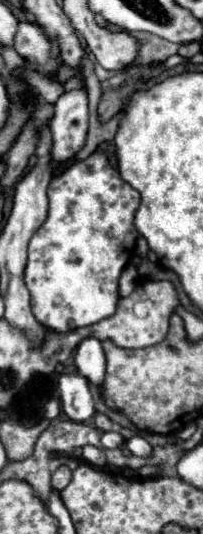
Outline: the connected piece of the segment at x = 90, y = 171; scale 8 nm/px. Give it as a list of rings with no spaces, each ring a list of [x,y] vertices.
[[[101,143],[85,161],[73,163],[67,171],[53,177],[47,189],[49,215],[29,241],[29,261],[25,267],[25,285],[31,293],[33,315],[39,323],[57,333],[69,333],[79,327],[93,325],[115,313],[119,301],[119,275],[133,259],[137,229],[133,223],[139,207],[137,191],[119,177],[111,167],[109,155],[115,153],[113,143]]]

